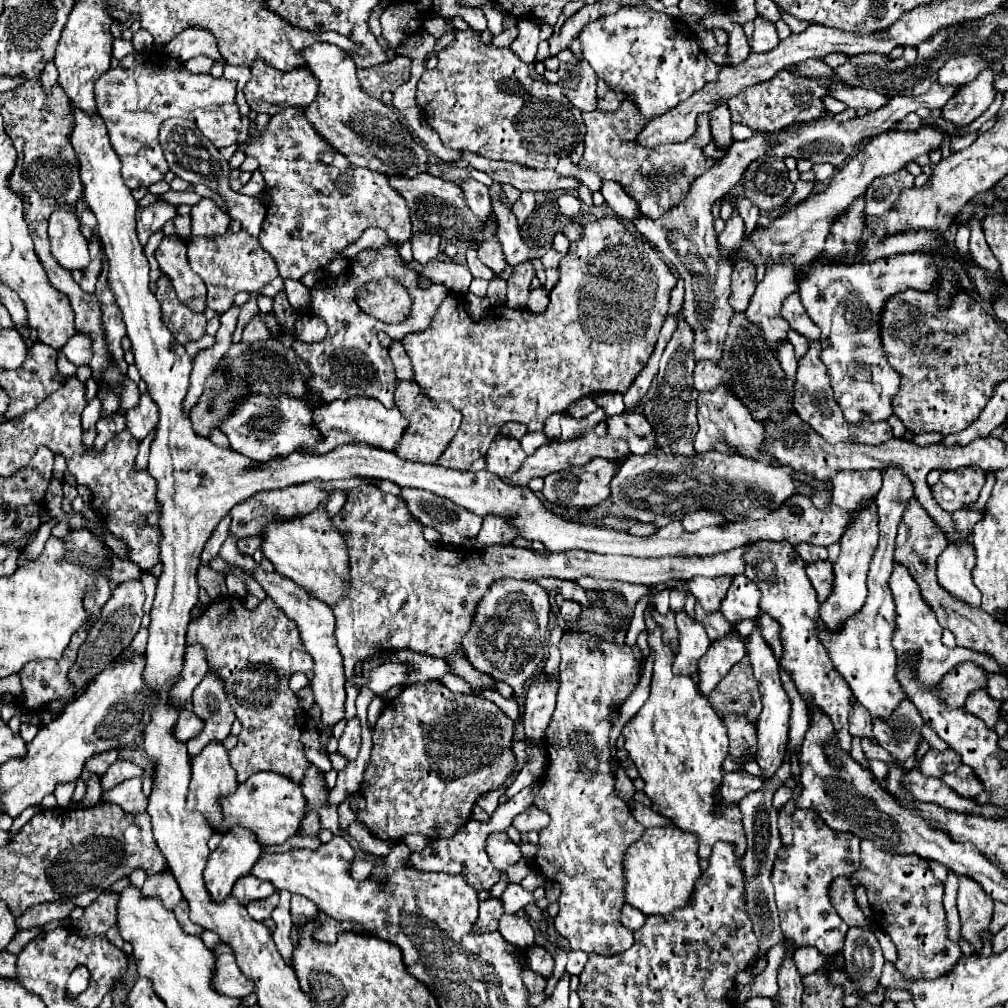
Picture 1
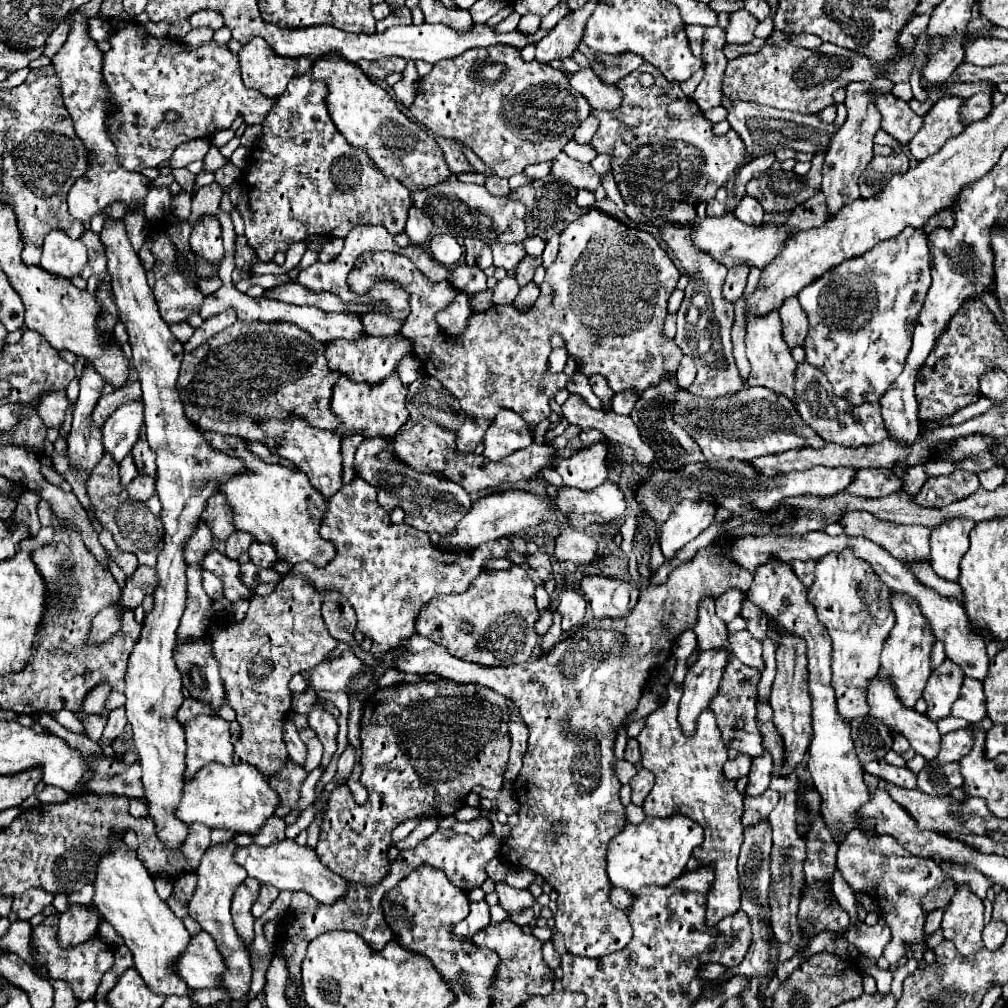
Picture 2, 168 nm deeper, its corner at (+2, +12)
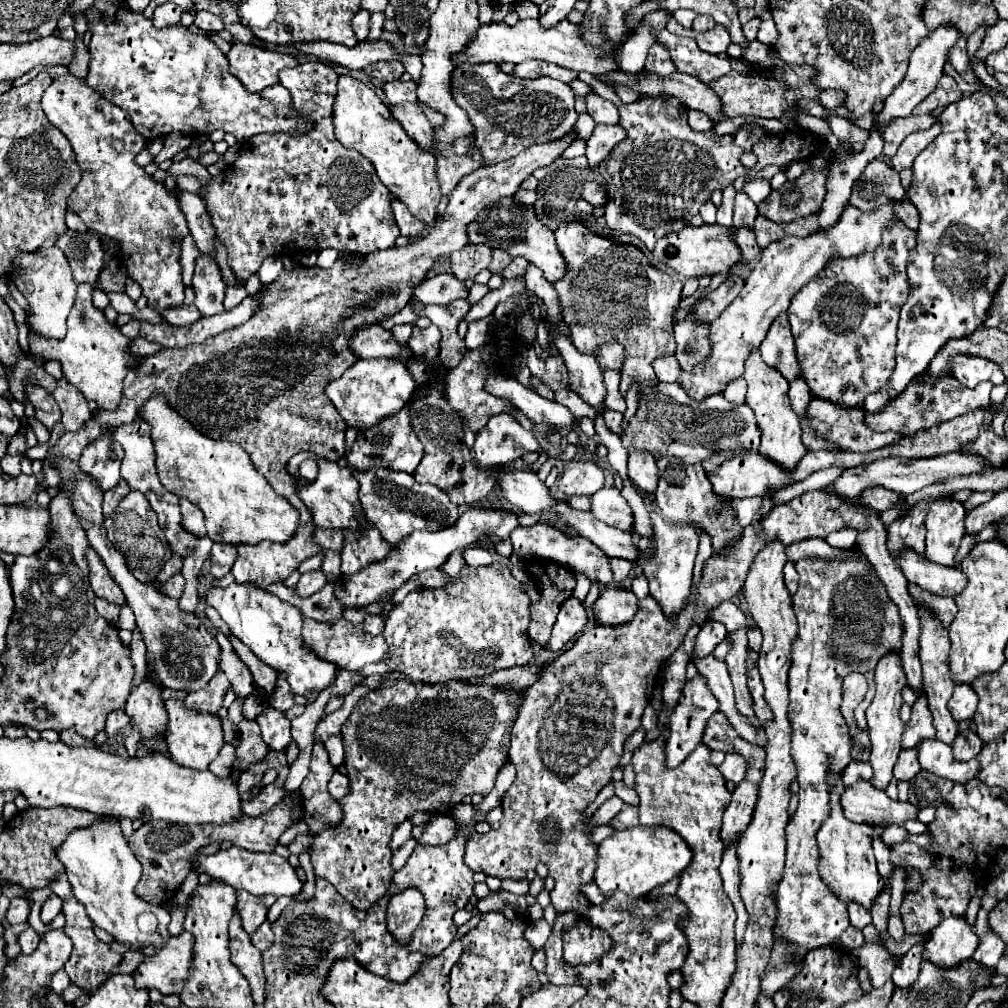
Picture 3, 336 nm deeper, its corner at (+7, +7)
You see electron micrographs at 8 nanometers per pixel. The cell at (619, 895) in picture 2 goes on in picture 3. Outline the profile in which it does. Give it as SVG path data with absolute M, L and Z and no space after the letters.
M596 883L584 885L584 887L582 887L582 893L584 893L584 895L588 897L588 901L594 903L594 905L600 905L600 903L604 901L604 895L602 895L602 891L596 887Z

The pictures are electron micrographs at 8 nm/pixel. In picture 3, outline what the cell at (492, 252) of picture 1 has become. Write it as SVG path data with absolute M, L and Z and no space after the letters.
M514 257L514 259L512 259L512 263L510 263L508 267L504 267L502 277L504 277L504 279L510 279L510 277L520 277L520 275L524 275L526 265L528 265L528 261L526 261L524 257Z

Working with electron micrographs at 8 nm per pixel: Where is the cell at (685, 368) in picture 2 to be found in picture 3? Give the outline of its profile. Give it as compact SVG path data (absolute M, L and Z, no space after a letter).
M658 357L658 359L654 361L654 371L656 371L656 377L658 377L660 381L676 383L676 379L680 379L682 367L676 363L674 357Z

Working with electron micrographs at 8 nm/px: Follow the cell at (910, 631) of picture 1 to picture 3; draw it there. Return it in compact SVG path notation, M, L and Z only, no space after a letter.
M888 651L878 665L876 665L876 697L872 705L866 709L866 719L870 723L870 739L872 739L872 755L870 755L870 765L874 769L872 785L878 789L886 789L890 779L892 779L892 767L898 759L900 753L900 739L904 733L904 721L900 719L900 707L904 705L902 699L902 689L906 687L906 675L904 667L900 663L900 651Z

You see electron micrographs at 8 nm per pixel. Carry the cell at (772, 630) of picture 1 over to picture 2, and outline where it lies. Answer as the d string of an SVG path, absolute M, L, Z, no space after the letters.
M743 600L739 614L741 614L741 618L747 620L747 630L749 630L757 640L763 640L763 638L767 636L769 620L767 620L765 612L761 612L761 608L757 608L751 600Z

